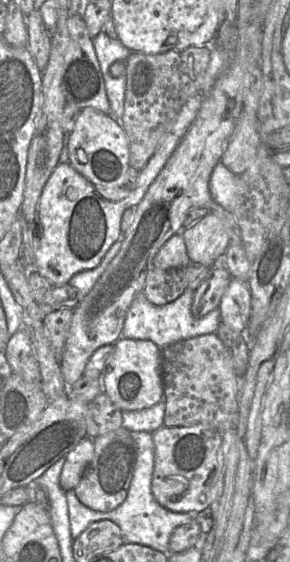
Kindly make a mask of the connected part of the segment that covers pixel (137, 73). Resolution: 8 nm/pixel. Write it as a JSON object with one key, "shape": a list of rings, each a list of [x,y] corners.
{"shape":[[[194,46],[154,55],[131,53],[126,60],[117,60],[110,66],[113,77],[126,77],[124,113],[118,120],[128,138],[131,167],[138,171],[145,167],[182,106],[192,96],[202,94],[210,55],[207,46]]]}

